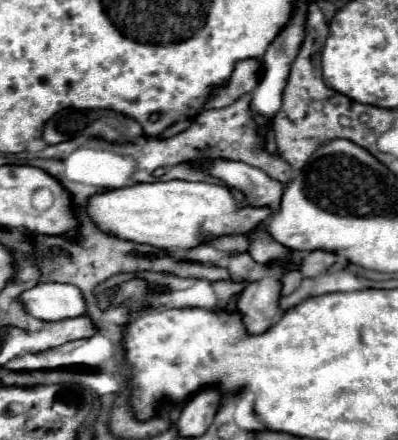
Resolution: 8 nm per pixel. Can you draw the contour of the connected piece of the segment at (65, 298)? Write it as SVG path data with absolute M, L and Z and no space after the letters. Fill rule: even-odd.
M39 282L37 286L21 292L17 298L23 304L23 310L39 320L65 320L85 316L85 300L77 286L73 284L53 284Z

